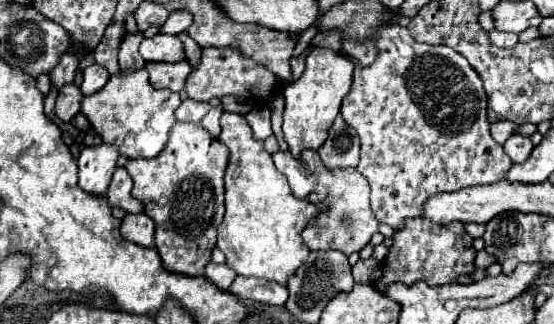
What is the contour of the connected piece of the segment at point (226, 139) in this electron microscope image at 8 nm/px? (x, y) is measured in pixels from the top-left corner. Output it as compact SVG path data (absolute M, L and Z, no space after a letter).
M223 114L221 116L221 134L219 140L229 148L229 166L225 172L225 216L223 224L217 228L217 248L225 254L227 266L241 276L255 276L273 280L281 286L287 286L289 278L307 262L309 248L305 246L301 232L307 224L319 216L319 208L311 202L299 200L291 194L287 178L271 162L271 154L263 148L261 140L253 138L251 126L241 114Z

